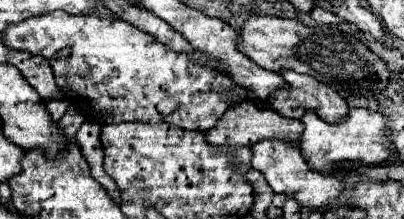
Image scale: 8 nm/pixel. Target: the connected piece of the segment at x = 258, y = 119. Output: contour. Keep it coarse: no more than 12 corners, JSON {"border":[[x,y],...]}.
{"border":[[255,102],[231,106],[205,138],[213,146],[283,140],[303,126]]}

